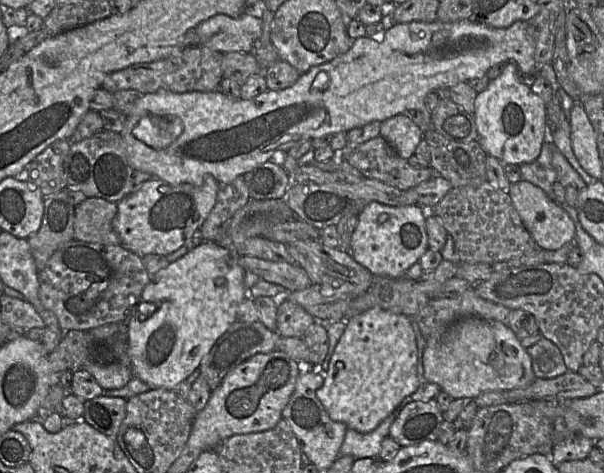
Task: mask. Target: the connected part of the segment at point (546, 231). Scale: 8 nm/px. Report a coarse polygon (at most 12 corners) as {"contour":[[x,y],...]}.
{"contour":[[538,186],[508,194],[536,245],[557,250],[575,238],[561,205]]}

